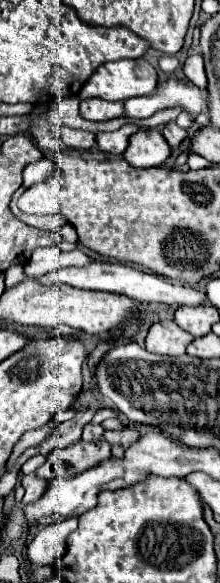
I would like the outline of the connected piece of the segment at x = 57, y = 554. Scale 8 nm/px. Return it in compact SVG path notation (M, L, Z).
M71 516L71 520L61 520L59 524L49 524L47 528L41 528L28 545L30 561L37 566L54 565L65 552L65 540L69 532L77 528L77 520L77 516Z

